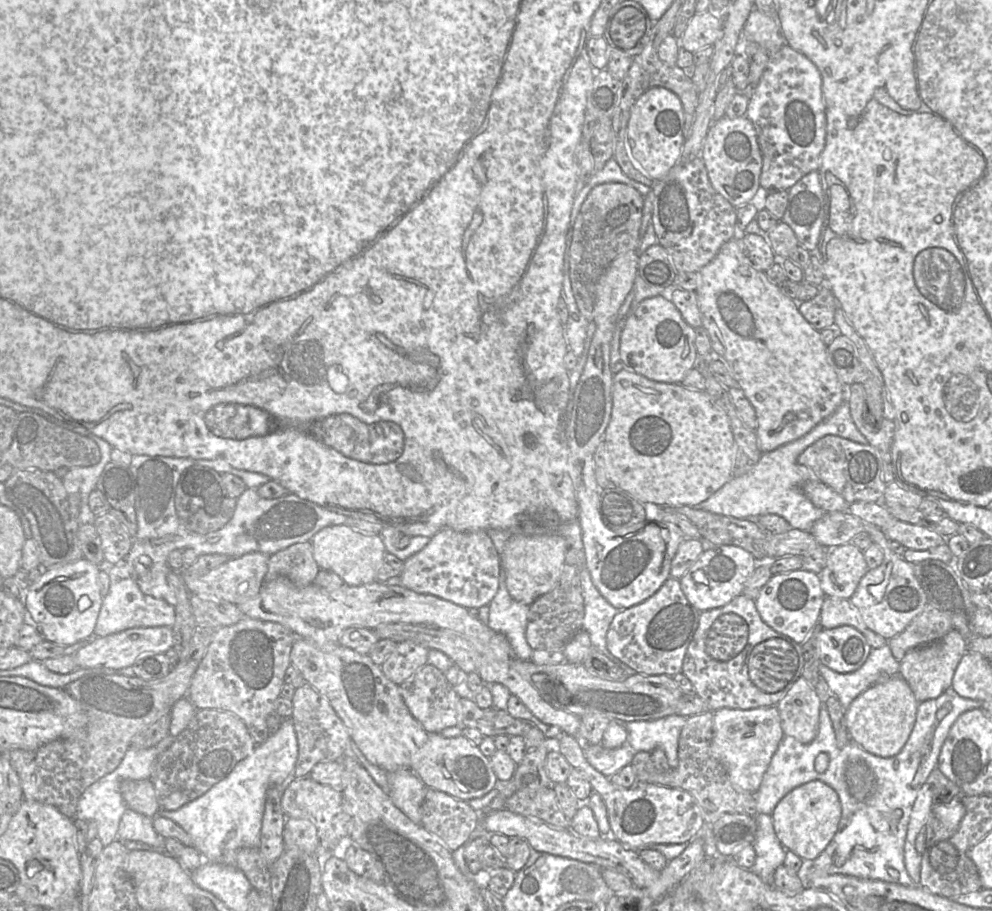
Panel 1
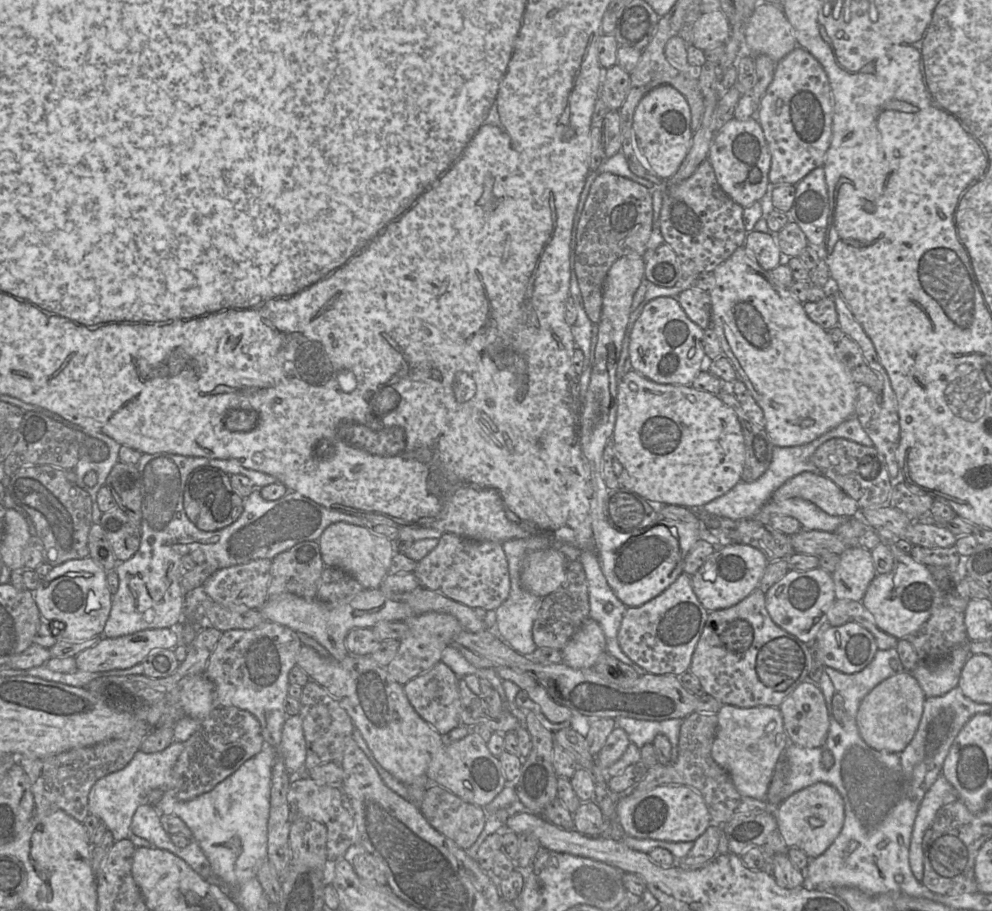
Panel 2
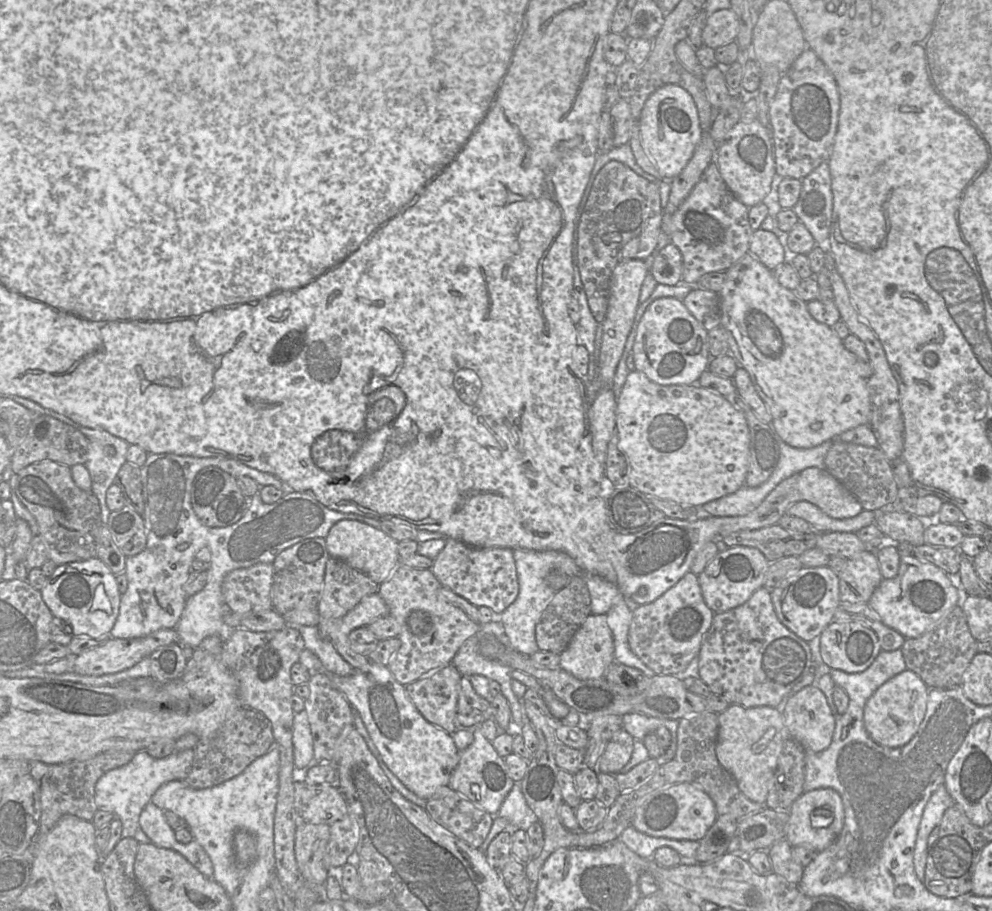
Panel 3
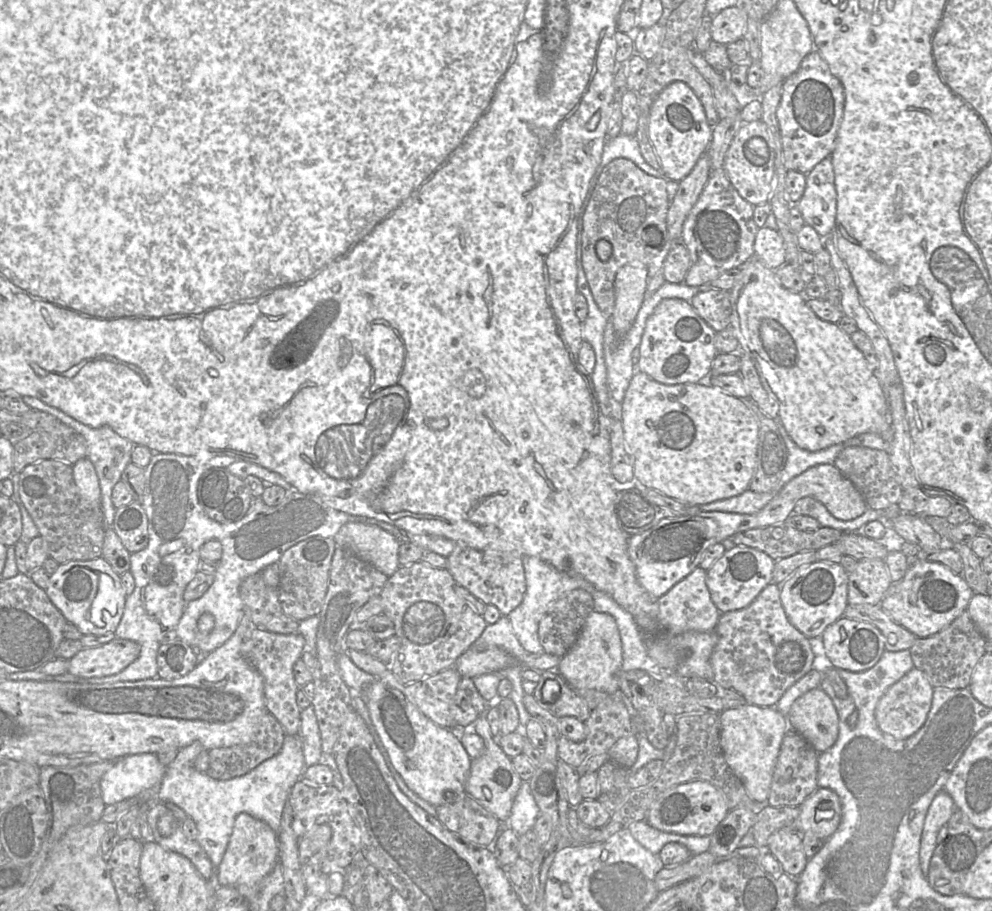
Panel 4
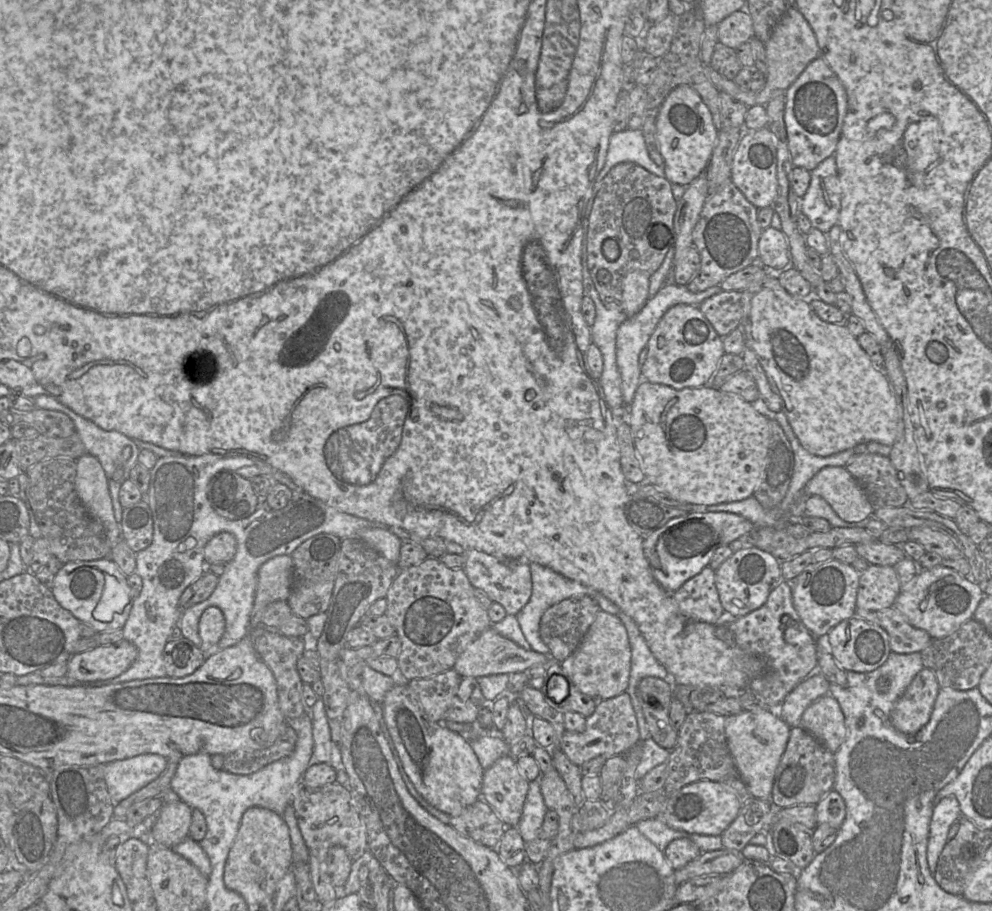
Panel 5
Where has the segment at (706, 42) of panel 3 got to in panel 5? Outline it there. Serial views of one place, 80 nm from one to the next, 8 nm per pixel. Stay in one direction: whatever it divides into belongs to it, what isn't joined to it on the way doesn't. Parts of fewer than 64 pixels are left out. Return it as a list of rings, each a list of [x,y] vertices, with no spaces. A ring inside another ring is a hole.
[[[746,9],[733,12],[717,25],[718,41],[736,49],[754,37],[752,18]]]

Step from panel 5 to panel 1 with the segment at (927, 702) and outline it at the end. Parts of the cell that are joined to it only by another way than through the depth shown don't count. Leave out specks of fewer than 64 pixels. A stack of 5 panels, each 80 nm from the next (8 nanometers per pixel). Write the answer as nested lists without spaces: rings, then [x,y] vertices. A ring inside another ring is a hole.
[[[900,675],[871,686],[845,710],[845,723],[850,740],[873,755],[895,756],[906,744],[913,730],[918,704],[910,686]]]

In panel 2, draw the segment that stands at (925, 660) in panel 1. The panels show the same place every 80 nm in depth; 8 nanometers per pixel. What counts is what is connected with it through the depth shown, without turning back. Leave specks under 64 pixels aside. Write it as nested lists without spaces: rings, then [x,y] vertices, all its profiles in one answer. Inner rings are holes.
[[[969,642],[955,646],[945,658],[921,663],[910,672],[926,698],[942,696],[958,686],[962,668],[971,655]]]

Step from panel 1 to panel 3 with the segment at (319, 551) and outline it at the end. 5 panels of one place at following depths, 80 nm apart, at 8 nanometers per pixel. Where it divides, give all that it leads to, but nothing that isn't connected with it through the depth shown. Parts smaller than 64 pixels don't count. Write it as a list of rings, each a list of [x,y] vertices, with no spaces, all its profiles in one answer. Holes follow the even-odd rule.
[[[340,520],[330,529],[325,541],[330,557],[344,561],[378,585],[388,579],[399,565],[398,542],[383,531],[363,522]]]

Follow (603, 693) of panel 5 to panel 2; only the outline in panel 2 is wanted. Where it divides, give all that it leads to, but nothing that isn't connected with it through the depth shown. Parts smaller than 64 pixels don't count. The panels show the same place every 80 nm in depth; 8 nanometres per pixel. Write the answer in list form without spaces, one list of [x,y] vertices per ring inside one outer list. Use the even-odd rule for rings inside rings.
[[[588,618],[561,650],[562,663],[575,669],[592,668],[598,657],[606,652],[606,638],[597,621]]]

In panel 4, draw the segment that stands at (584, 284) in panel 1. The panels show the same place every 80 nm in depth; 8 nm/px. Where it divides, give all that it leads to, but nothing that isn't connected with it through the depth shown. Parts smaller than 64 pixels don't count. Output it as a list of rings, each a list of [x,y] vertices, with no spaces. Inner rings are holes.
[[[615,159],[601,172],[582,218],[580,259],[595,303],[606,316],[610,317],[614,309],[617,272],[630,264],[648,267],[669,241],[667,214],[671,202],[667,193],[667,180],[648,175],[630,160]]]

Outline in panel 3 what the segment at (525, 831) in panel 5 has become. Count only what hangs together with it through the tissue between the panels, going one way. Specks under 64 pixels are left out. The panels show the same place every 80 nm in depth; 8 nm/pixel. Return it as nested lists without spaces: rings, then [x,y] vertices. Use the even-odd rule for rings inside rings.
[[[515,781],[497,813],[492,815],[507,819],[514,829],[526,830],[537,818],[525,800],[521,781]]]

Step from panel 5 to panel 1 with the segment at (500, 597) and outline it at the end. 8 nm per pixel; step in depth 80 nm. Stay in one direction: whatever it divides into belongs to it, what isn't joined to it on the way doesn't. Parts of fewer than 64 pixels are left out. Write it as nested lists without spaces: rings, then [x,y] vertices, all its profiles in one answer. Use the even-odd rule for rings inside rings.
[[[442,528],[430,538],[422,550],[404,560],[404,567],[398,577],[398,582],[401,586],[416,593],[430,594],[466,609],[472,609],[489,605],[498,591],[501,571],[500,554],[486,531],[459,532]]]

